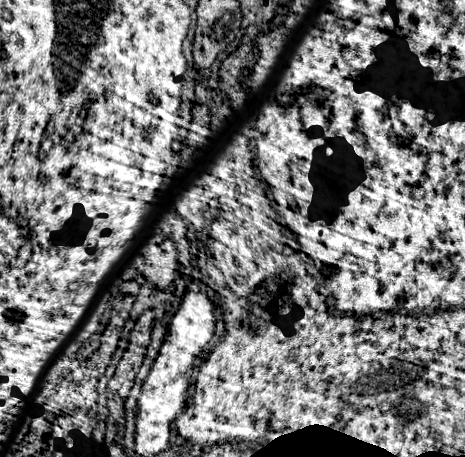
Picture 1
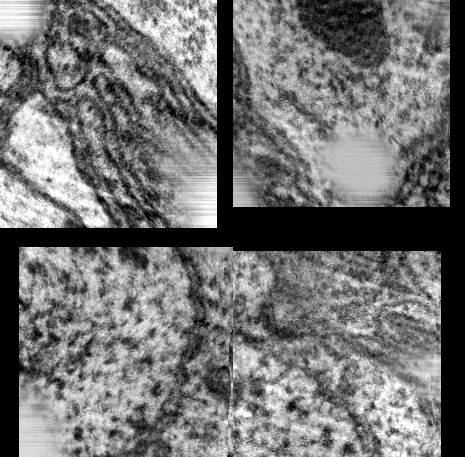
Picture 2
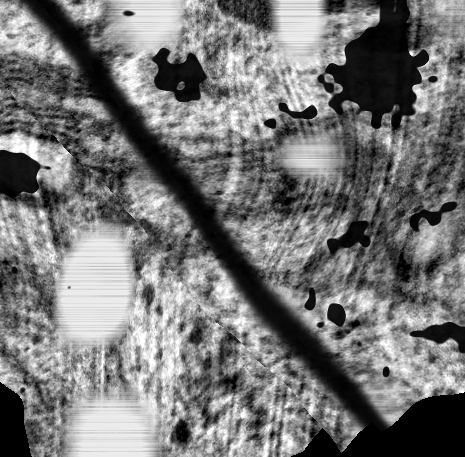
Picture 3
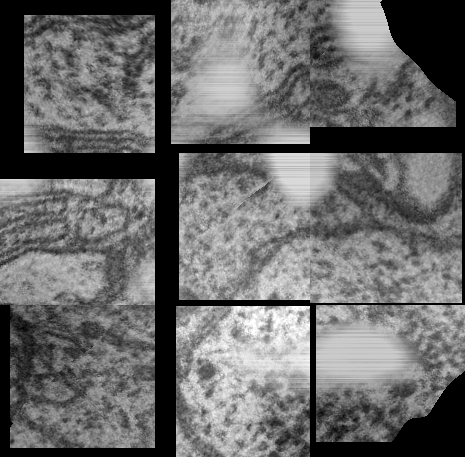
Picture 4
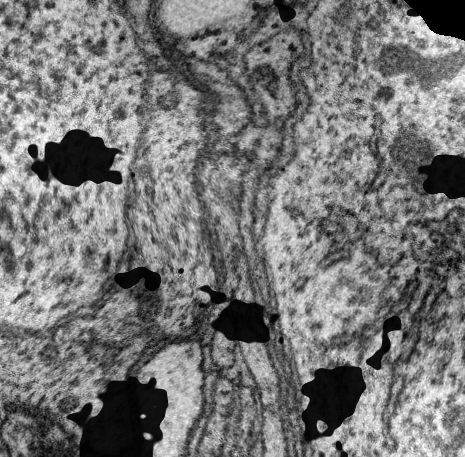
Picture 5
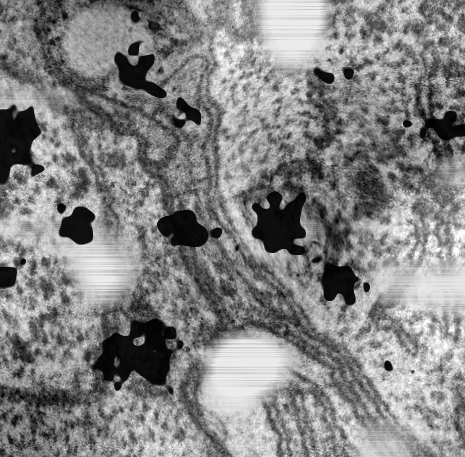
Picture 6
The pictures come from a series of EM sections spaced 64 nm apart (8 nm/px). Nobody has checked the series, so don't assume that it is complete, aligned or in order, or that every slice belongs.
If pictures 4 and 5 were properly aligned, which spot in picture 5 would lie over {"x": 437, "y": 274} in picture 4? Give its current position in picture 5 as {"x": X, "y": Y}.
{"x": 105, "y": 21}

